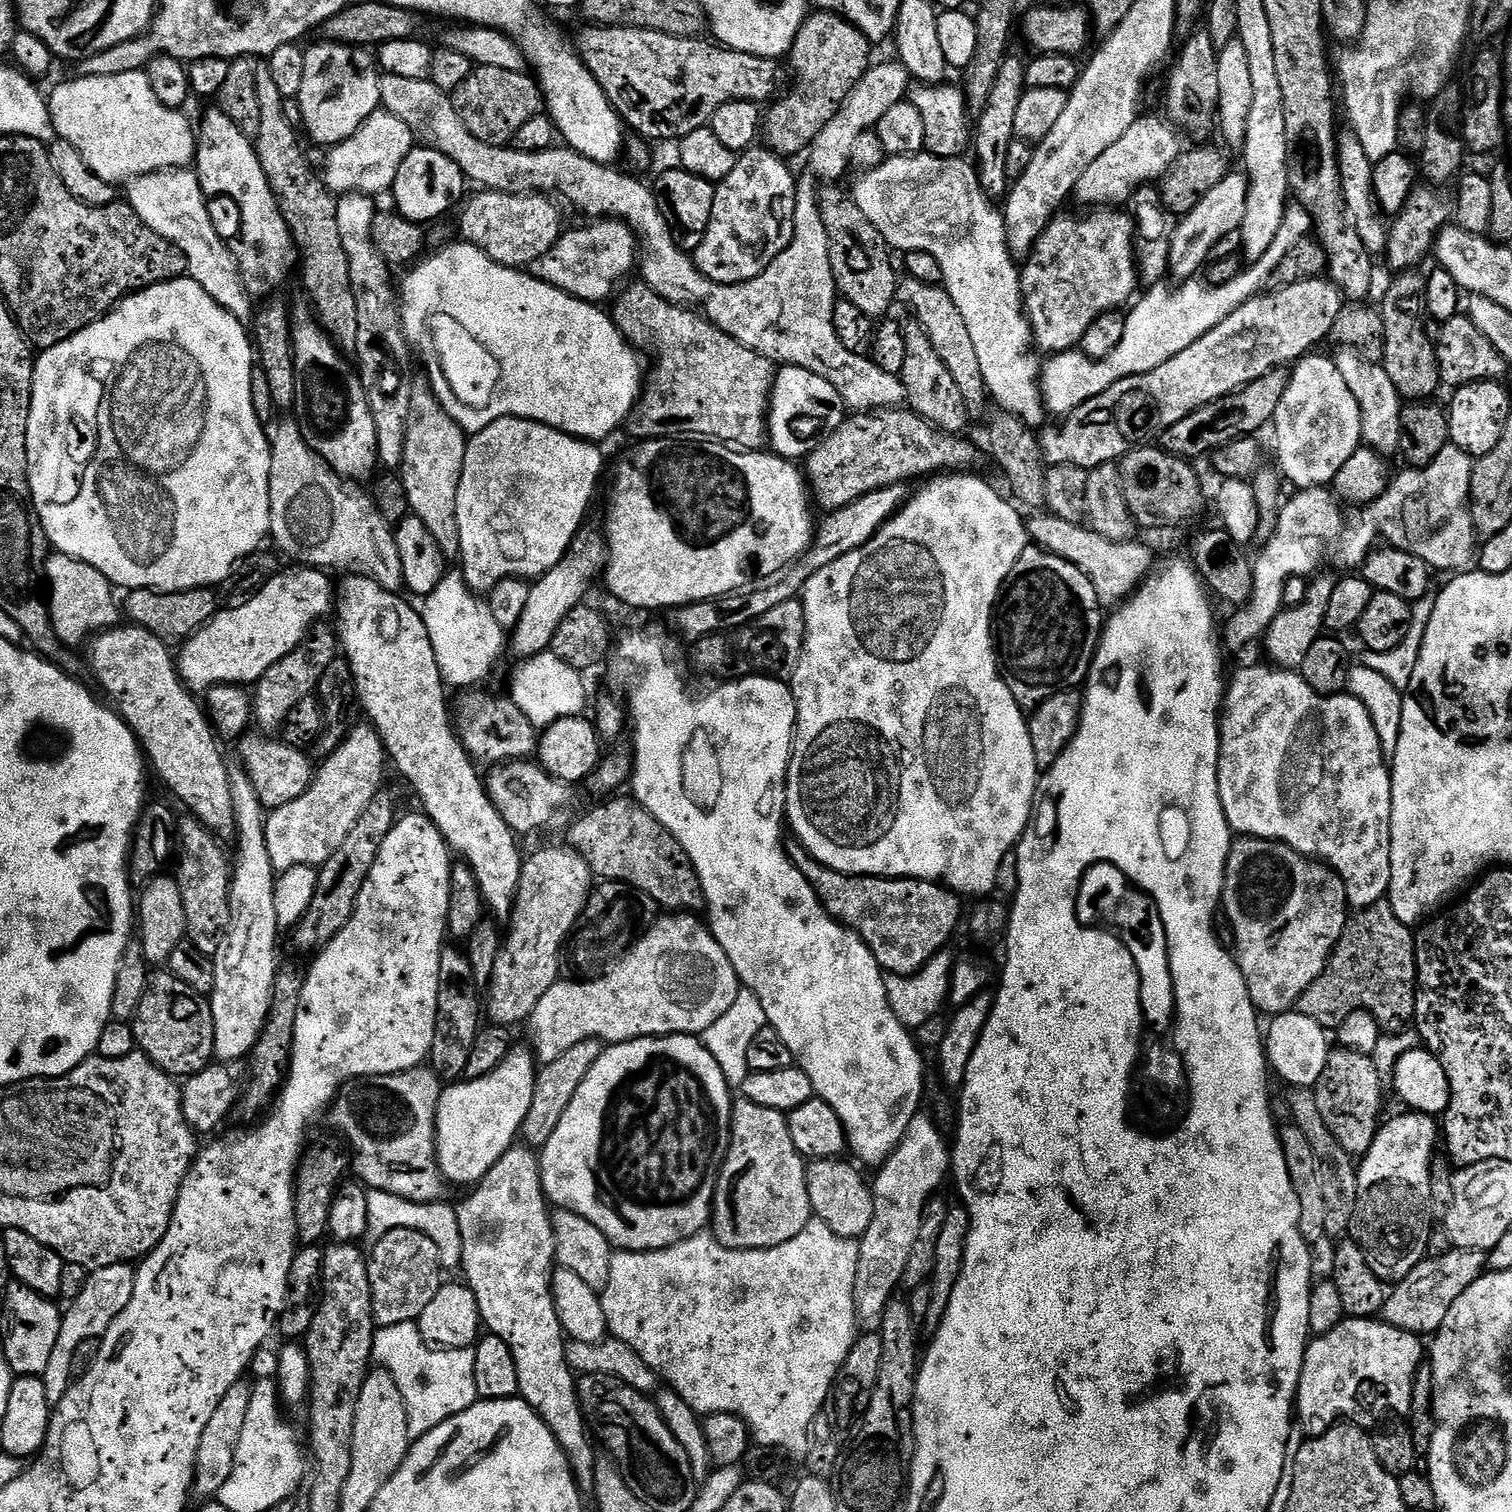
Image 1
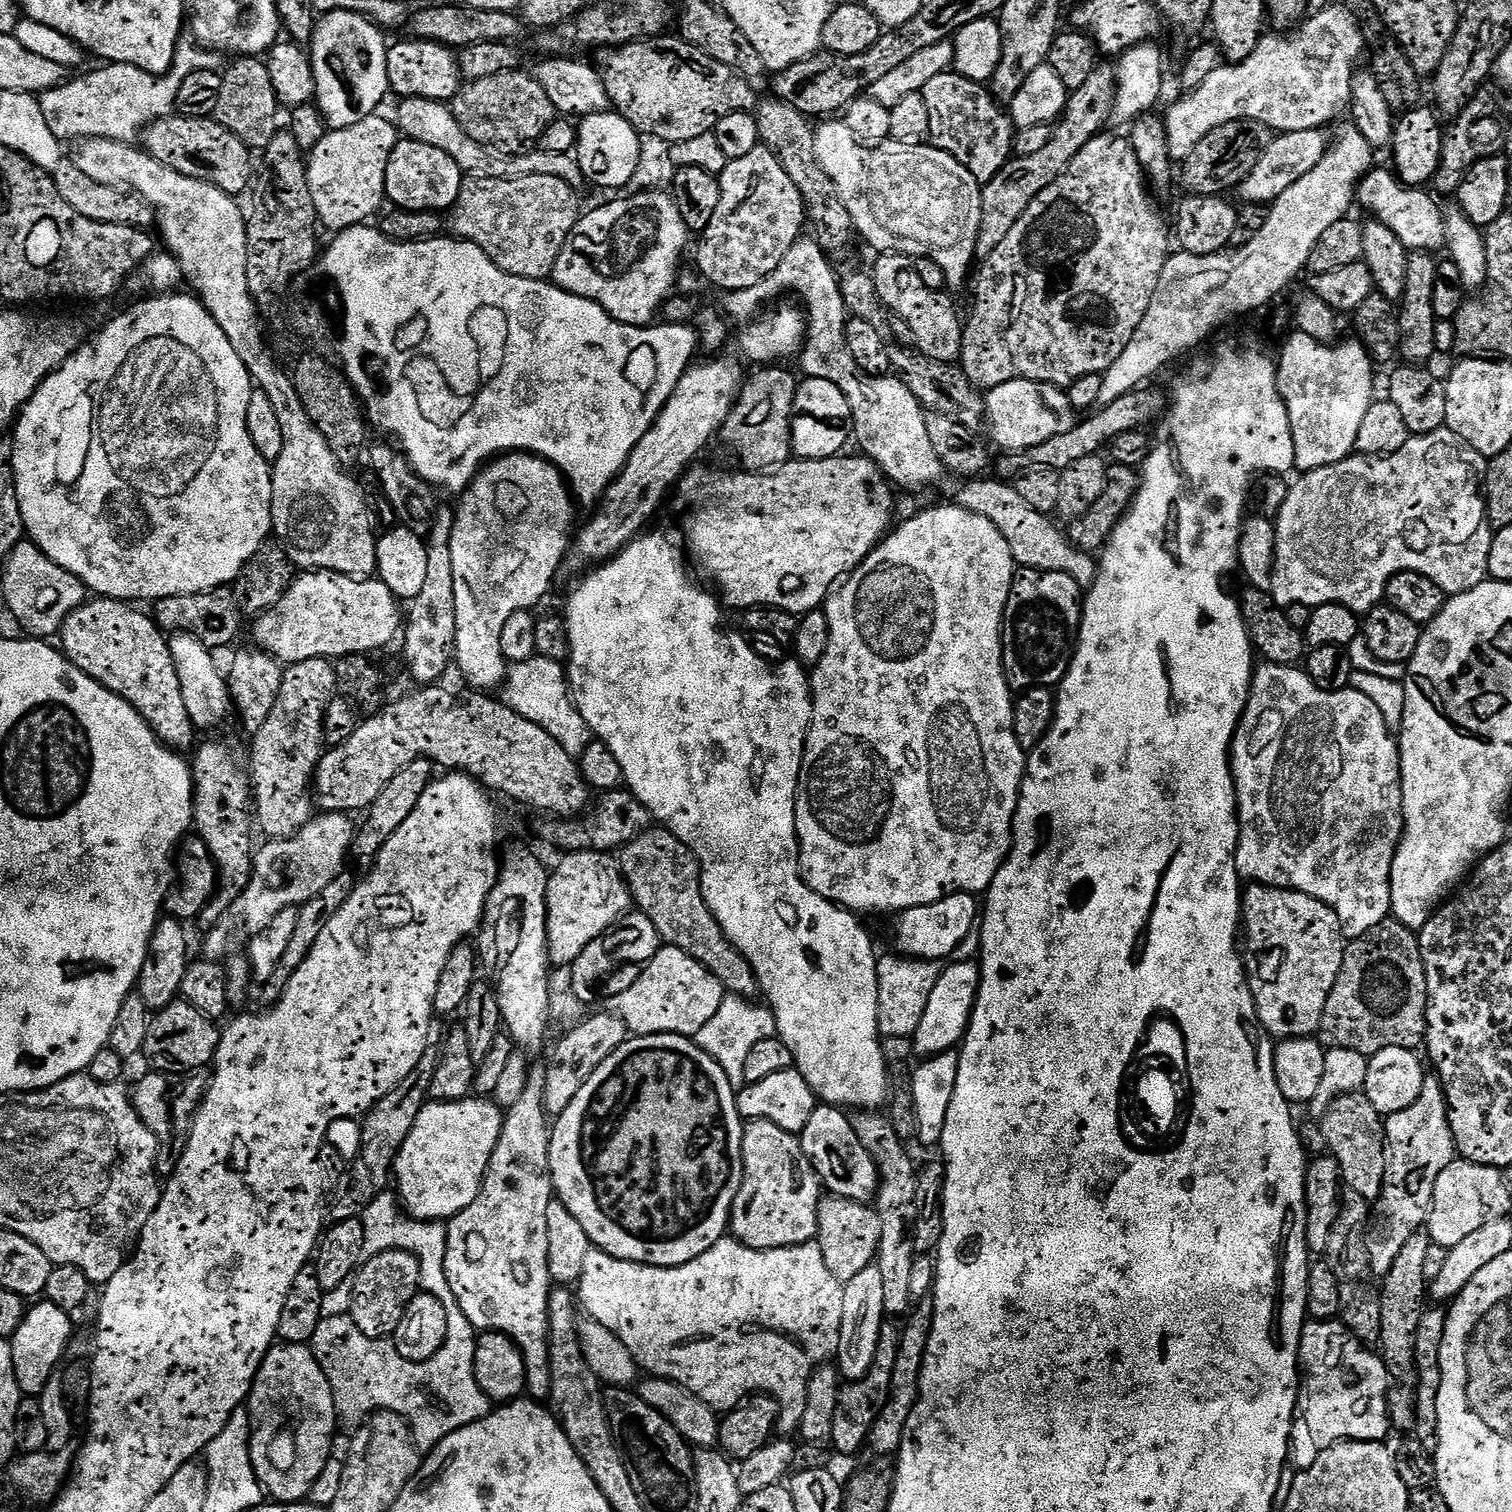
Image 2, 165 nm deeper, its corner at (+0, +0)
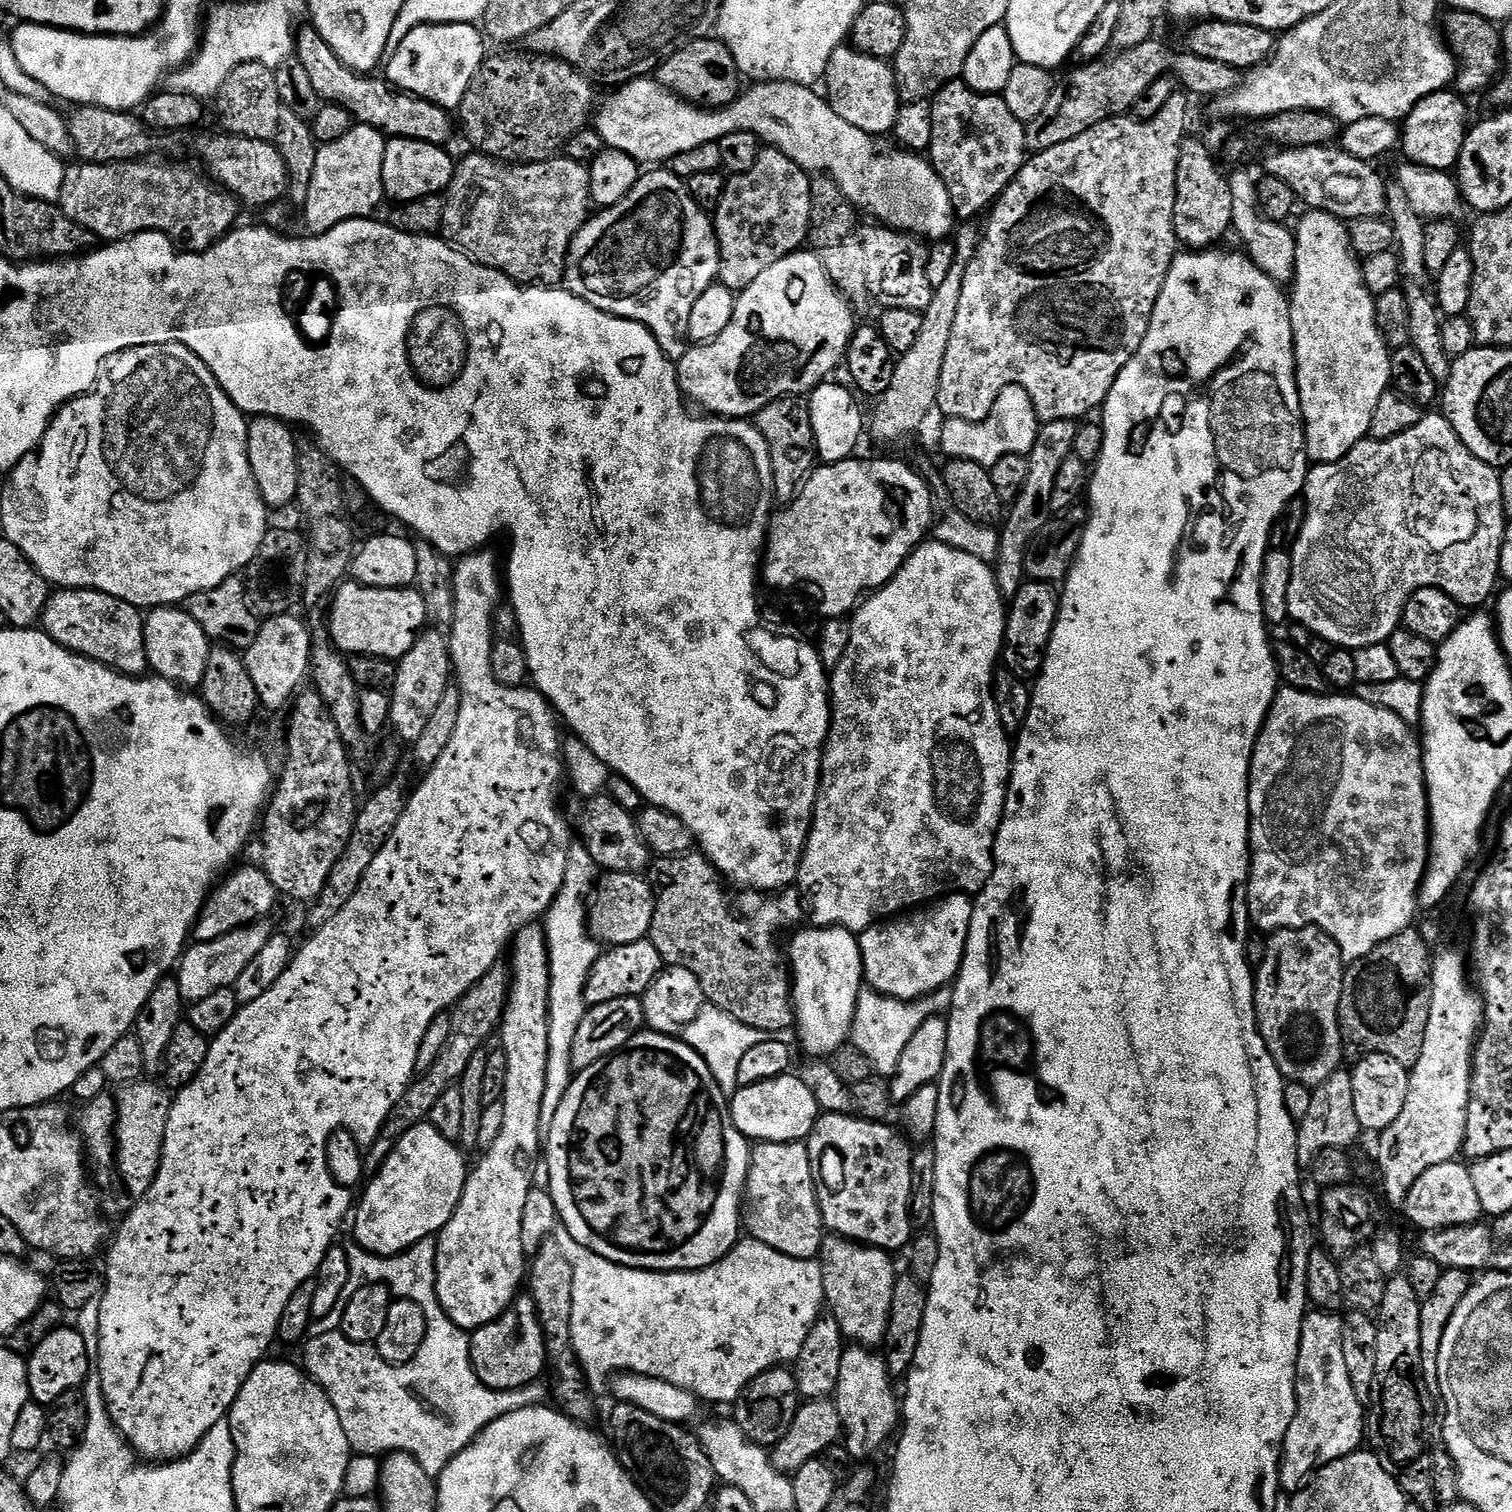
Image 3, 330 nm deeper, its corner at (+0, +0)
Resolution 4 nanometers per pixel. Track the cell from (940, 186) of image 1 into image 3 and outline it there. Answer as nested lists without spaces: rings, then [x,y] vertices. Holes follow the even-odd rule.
[[[655,78],[629,80],[627,84],[619,85],[613,91],[616,93],[605,104],[603,101],[599,105],[594,116],[594,129],[604,139],[607,147],[630,154],[630,158],[644,166],[663,165],[678,154],[686,154],[686,150],[698,150],[698,146],[717,143],[726,138],[726,134],[752,132],[765,145],[779,148],[787,154],[805,172],[831,176],[834,182],[838,182],[842,194],[846,194],[848,201],[857,210],[863,215],[865,212],[866,215],[873,216],[876,219],[873,221],[879,222],[883,227],[895,228],[898,232],[911,232],[928,242],[946,240],[953,235],[958,224],[956,207],[948,184],[937,174],[931,159],[896,146],[892,146],[889,152],[880,152],[881,141],[877,137],[858,130],[858,126],[850,126],[846,118],[838,118],[827,99],[821,93],[819,96],[807,84],[770,80],[753,83],[751,87],[749,92],[748,89],[741,91],[735,102],[727,104],[725,108],[702,108],[675,96]]]

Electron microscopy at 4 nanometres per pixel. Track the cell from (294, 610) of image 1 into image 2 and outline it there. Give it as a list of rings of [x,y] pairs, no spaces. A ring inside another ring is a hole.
[[[308,570],[303,574],[297,575],[292,581],[292,585],[286,590],[286,594],[282,594],[282,598],[270,610],[261,612],[255,617],[252,628],[252,636],[255,647],[262,652],[269,652],[274,659],[279,660],[281,664],[287,666],[297,664],[298,662],[306,662],[310,658],[339,658],[341,656],[349,656],[350,654],[376,654],[379,648],[384,648],[392,639],[397,639],[398,633],[402,628],[402,604],[401,601],[392,593],[390,589],[379,578],[357,578],[347,576],[341,572],[321,572],[319,570]]]

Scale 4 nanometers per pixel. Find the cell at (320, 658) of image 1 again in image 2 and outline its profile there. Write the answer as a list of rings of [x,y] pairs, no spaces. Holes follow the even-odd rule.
[[[310,658],[306,662],[287,665],[282,678],[282,690],[278,690],[278,702],[270,710],[270,718],[262,722],[262,730],[251,737],[252,768],[250,764],[250,783],[254,797],[254,820],[265,832],[265,837],[273,840],[286,840],[302,830],[314,815],[314,800],[310,795],[310,781],[326,751],[324,742],[324,715],[326,706],[337,695],[336,666],[328,658]]]

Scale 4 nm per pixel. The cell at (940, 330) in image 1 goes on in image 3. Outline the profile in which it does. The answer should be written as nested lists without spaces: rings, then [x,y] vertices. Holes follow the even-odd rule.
[[[872,226],[863,229],[864,253],[866,254],[866,274],[868,290],[873,297],[882,302],[884,308],[909,308],[915,312],[923,312],[930,306],[930,298],[934,289],[930,286],[930,278],[926,278],[926,262],[929,245],[921,237],[911,232],[898,232],[895,228]]]

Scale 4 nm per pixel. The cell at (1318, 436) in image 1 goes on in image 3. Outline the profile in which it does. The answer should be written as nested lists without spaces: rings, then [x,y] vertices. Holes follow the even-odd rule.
[[[1328,212],[1305,213],[1300,225],[1294,228],[1296,279],[1290,288],[1288,306],[1296,347],[1296,385],[1300,391],[1309,461],[1313,465],[1333,464],[1368,436],[1370,418],[1374,418],[1382,394],[1393,383],[1393,353],[1376,323],[1376,300],[1364,282],[1364,269],[1352,248],[1348,224]]]

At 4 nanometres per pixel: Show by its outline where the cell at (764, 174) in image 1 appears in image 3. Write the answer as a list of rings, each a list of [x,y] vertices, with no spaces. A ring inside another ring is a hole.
[[[771,146],[761,147],[758,162],[750,166],[750,170],[737,172],[727,177],[722,194],[722,202],[718,202],[714,213],[716,241],[720,251],[719,283],[725,284],[732,292],[745,292],[750,282],[755,282],[769,266],[774,266],[791,252],[801,251],[808,240],[810,228],[810,186],[812,176],[799,168],[791,158]]]

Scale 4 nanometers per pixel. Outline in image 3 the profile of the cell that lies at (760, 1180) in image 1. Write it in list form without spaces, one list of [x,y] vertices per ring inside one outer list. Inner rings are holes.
[[[760,1142],[751,1149],[748,1181],[744,1183],[742,1224],[751,1239],[790,1258],[816,1260],[819,1257],[826,1229],[807,1143]]]

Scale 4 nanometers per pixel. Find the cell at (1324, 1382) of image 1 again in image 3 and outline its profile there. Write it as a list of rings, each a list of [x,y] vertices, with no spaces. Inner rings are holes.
[[[1319,1310],[1309,1311],[1304,1317],[1302,1338],[1300,1339],[1300,1361],[1296,1367],[1296,1417],[1284,1439],[1284,1451],[1280,1458],[1280,1487],[1285,1493],[1295,1494],[1302,1491],[1306,1485],[1312,1481],[1312,1477],[1315,1476],[1320,1469],[1338,1458],[1349,1456],[1351,1452],[1357,1451],[1357,1449],[1363,1445],[1360,1443],[1364,1440],[1364,1408],[1360,1405],[1360,1400],[1362,1400],[1361,1393],[1357,1392],[1356,1384],[1350,1378],[1350,1370],[1346,1368],[1346,1354],[1344,1353],[1344,1320],[1341,1319],[1339,1315],[1331,1312],[1321,1312]]]

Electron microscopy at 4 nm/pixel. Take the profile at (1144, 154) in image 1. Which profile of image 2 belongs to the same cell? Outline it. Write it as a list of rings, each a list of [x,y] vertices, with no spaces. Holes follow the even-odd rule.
[[[1329,6],[1321,8],[1315,14],[1309,15],[1295,30],[1284,34],[1265,34],[1261,36],[1258,46],[1254,50],[1254,54],[1241,64],[1225,63],[1220,68],[1214,70],[1210,78],[1198,86],[1197,89],[1189,91],[1187,94],[1181,95],[1181,100],[1176,100],[1169,106],[1168,112],[1164,116],[1164,129],[1168,135],[1168,145],[1170,146],[1170,154],[1173,161],[1183,162],[1194,150],[1194,146],[1198,146],[1198,142],[1202,142],[1202,138],[1206,138],[1206,134],[1210,134],[1210,130],[1214,130],[1218,126],[1226,126],[1226,122],[1234,122],[1235,120],[1253,120],[1254,122],[1262,122],[1266,127],[1275,130],[1277,133],[1297,132],[1298,130],[1314,130],[1315,128],[1324,128],[1328,123],[1339,114],[1340,111],[1347,109],[1352,102],[1351,84],[1352,77],[1358,72],[1356,63],[1360,60],[1360,55],[1364,52],[1364,40],[1366,41],[1366,33],[1362,27],[1361,21],[1356,13],[1341,8],[1339,6]]]

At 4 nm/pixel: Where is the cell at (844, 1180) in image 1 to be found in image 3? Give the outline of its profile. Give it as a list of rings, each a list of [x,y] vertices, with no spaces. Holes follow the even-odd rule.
[[[825,1235],[818,1263],[824,1270],[824,1299],[831,1315],[842,1326],[845,1341],[856,1346],[880,1346],[888,1334],[890,1302],[898,1269],[891,1255],[868,1244],[858,1244],[845,1236]]]

